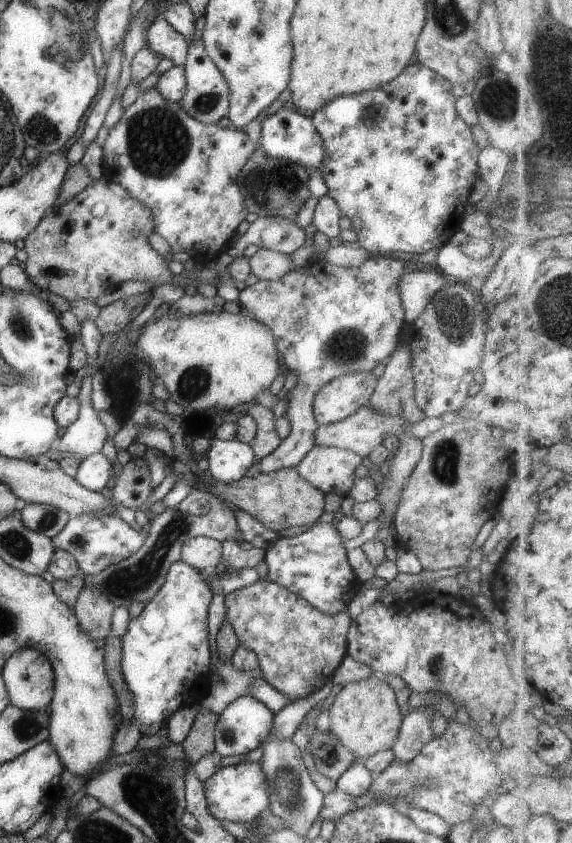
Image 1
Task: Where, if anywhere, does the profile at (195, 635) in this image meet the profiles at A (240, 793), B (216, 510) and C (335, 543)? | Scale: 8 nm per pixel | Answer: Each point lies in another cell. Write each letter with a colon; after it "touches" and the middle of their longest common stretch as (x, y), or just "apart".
A: apart
B: touches (162, 582)
C: apart

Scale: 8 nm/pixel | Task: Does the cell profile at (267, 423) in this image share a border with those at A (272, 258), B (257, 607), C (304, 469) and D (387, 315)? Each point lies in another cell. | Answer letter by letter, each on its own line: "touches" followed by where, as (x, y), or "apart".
A: apart
B: apart
C: apart
D: touches (271, 450)

